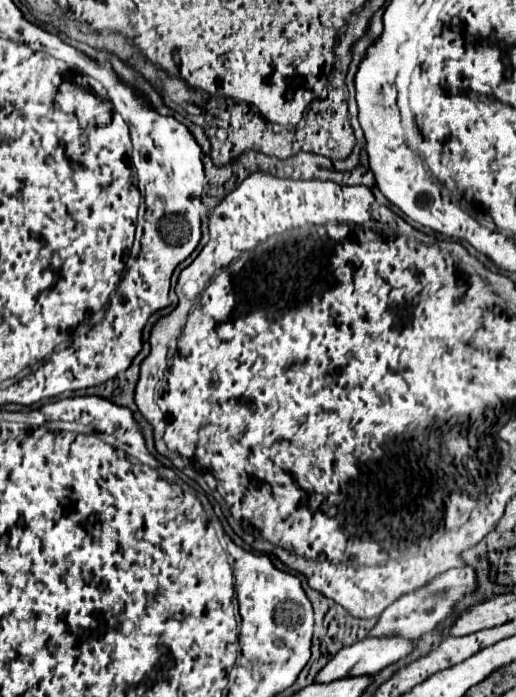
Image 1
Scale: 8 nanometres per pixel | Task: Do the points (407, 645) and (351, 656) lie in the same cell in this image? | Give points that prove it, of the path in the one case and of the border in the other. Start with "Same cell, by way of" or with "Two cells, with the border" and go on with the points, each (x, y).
Same cell, by way of (379, 650)

